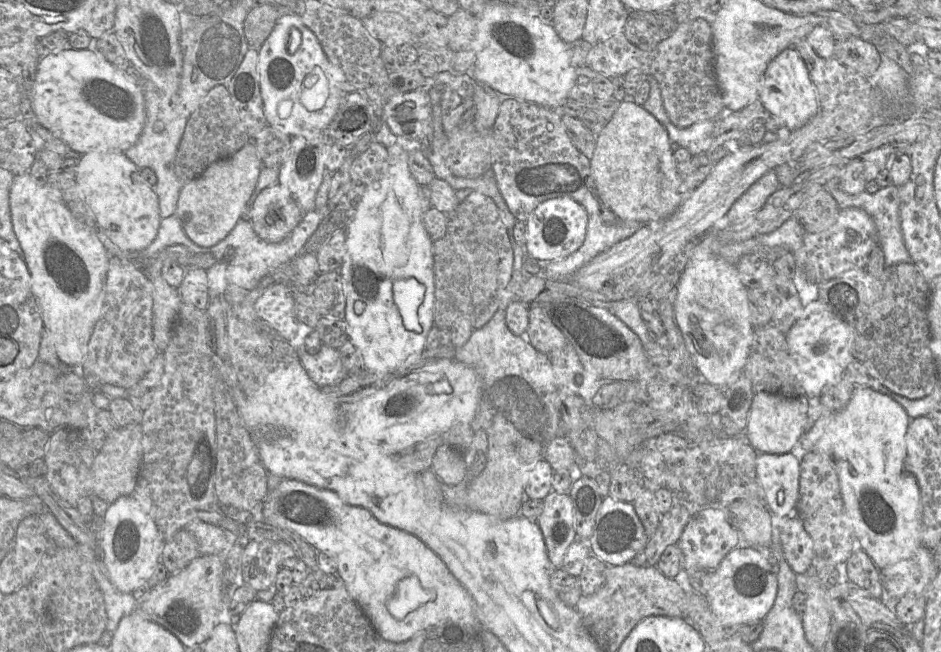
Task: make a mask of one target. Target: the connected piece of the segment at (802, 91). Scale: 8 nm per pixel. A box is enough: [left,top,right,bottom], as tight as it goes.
[759,47,819,131]

